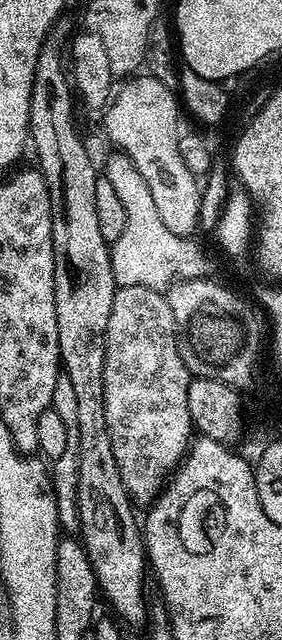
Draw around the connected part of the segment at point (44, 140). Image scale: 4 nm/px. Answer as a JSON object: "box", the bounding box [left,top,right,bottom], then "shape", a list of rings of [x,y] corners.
{"box":[29,17,149,624],"shape":[[[60,17],[47,35],[37,57],[37,69],[33,75],[29,105],[30,142],[35,143],[35,155],[39,158],[38,170],[49,185],[49,201],[53,217],[53,293],[57,309],[57,341],[62,374],[69,377],[77,393],[77,513],[81,544],[87,552],[98,590],[107,598],[112,609],[127,623],[146,624],[149,619],[149,599],[143,596],[143,578],[149,575],[145,556],[141,523],[135,520],[136,508],[127,494],[121,469],[117,469],[117,457],[113,457],[113,445],[109,441],[109,425],[105,421],[105,333],[109,329],[109,312],[113,309],[113,297],[117,284],[113,277],[111,249],[101,237],[97,221],[96,188],[100,176],[95,173],[95,163],[75,128],[75,103],[71,100],[73,87],[65,72],[65,44],[72,38],[73,29],[67,17]]]}

